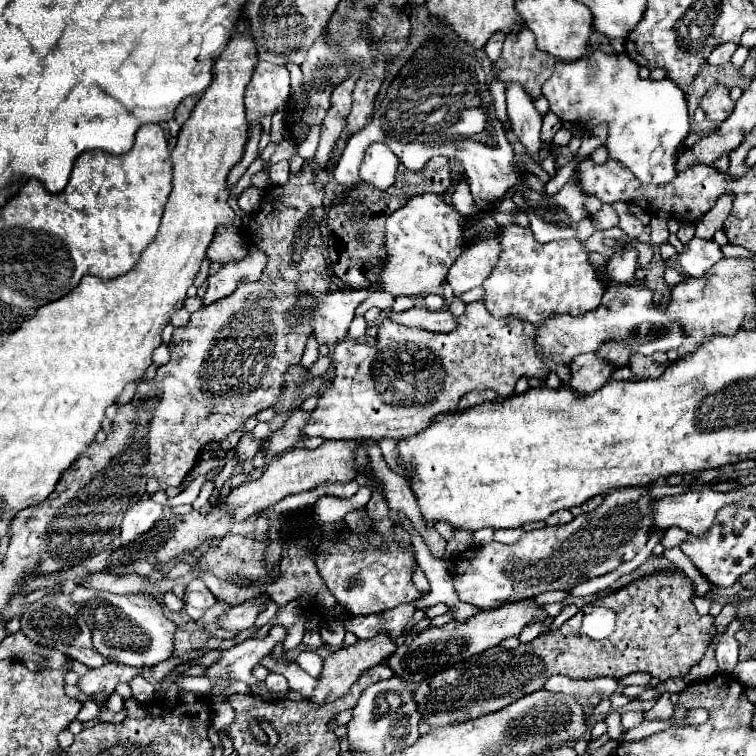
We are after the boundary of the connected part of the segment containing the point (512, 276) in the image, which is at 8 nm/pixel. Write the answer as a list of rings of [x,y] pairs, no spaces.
[[[510,225],[502,229],[502,253],[488,279],[482,283],[482,303],[492,317],[514,317],[528,321],[534,327],[550,315],[582,315],[582,311],[594,311],[606,291],[604,277],[592,267],[588,249],[578,239],[538,243],[528,227]]]

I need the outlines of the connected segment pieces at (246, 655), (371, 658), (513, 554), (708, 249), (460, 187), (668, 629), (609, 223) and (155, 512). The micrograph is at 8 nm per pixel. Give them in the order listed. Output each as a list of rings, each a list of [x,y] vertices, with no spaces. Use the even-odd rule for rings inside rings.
[[[276,625],[272,627],[266,639],[246,639],[236,647],[222,651],[220,659],[214,665],[210,665],[202,675],[208,677],[212,685],[216,685],[216,681],[220,679],[238,679],[252,687],[256,683],[252,667],[258,665],[262,655],[268,655],[278,641],[284,641],[284,635],[284,627]]]
[[[376,635],[374,639],[360,639],[356,645],[352,647],[342,647],[340,651],[336,653],[330,653],[326,659],[324,659],[324,667],[322,667],[322,673],[318,677],[318,685],[316,689],[312,691],[312,697],[310,697],[310,703],[314,705],[320,705],[320,703],[330,703],[330,701],[336,701],[340,699],[342,695],[348,693],[348,689],[352,687],[352,683],[360,677],[362,671],[378,665],[378,663],[384,663],[390,655],[394,655],[396,651],[396,643],[388,639],[388,635]]]
[[[646,487],[610,491],[596,511],[582,513],[572,523],[524,531],[512,545],[488,543],[470,547],[458,555],[460,559],[454,559],[454,589],[460,601],[480,609],[494,609],[502,603],[514,603],[550,591],[554,581],[560,583],[560,589],[572,589],[584,579],[606,575],[630,561],[646,545],[650,537],[650,499]]]
[[[694,237],[688,245],[684,245],[682,269],[690,277],[702,277],[722,257],[724,257],[722,255],[722,247],[716,241],[706,241],[706,239]]]
[[[464,179],[459,180],[459,184],[455,185],[452,202],[455,205],[455,209],[465,216],[474,216],[476,212],[479,212],[468,184]]]
[[[658,571],[642,577],[594,603],[616,613],[616,629],[608,639],[596,641],[580,633],[582,617],[590,609],[590,605],[586,605],[558,631],[542,633],[532,643],[518,645],[516,649],[492,647],[428,677],[412,693],[418,711],[422,719],[436,729],[500,711],[516,699],[542,689],[552,675],[568,675],[572,679],[608,675],[618,679],[644,671],[660,681],[684,677],[702,659],[714,633],[712,617],[698,617],[692,593],[692,581],[682,571]]]
[[[602,205],[602,209],[592,217],[592,223],[594,223],[594,227],[598,227],[598,231],[612,229],[618,225],[618,215],[612,209],[612,205]]]
[[[150,499],[138,501],[134,507],[130,507],[130,511],[122,521],[120,545],[128,547],[132,541],[138,539],[138,535],[142,537],[144,533],[148,533],[150,527],[154,527],[154,523],[162,519],[162,513],[164,513],[164,505],[158,505]]]

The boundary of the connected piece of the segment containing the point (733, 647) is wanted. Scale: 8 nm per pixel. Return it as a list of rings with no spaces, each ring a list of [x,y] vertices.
[[[738,619],[730,623],[730,627],[726,629],[726,635],[724,635],[724,643],[720,643],[716,647],[716,659],[718,659],[718,665],[720,665],[720,671],[722,673],[732,673],[736,663],[738,663],[738,641],[734,637],[734,633],[738,631]]]

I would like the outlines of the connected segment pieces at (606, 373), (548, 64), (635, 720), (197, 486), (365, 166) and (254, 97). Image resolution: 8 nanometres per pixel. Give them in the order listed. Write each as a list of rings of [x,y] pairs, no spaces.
[[[578,355],[568,369],[570,381],[564,385],[578,395],[590,395],[598,391],[614,373],[614,367],[606,361],[600,361],[596,355]]]
[[[524,27],[520,33],[512,33],[504,39],[502,55],[492,65],[492,75],[504,85],[520,83],[526,93],[536,101],[542,95],[544,81],[550,79],[556,59],[536,49],[534,35]]]
[[[625,712],[622,714],[622,727],[624,731],[628,731],[637,725],[639,725],[642,721],[644,721],[644,713],[642,712]]]
[[[198,476],[189,484],[189,488],[178,494],[174,498],[169,498],[169,503],[173,506],[178,506],[182,504],[191,504],[199,495],[201,487],[208,481],[206,476]]]
[[[374,143],[362,161],[360,181],[372,185],[378,191],[386,191],[396,181],[398,163],[398,157],[388,147],[384,147],[384,143]]]
[[[260,61],[254,69],[252,81],[246,87],[246,119],[262,119],[272,115],[290,97],[290,75],[286,67]]]

